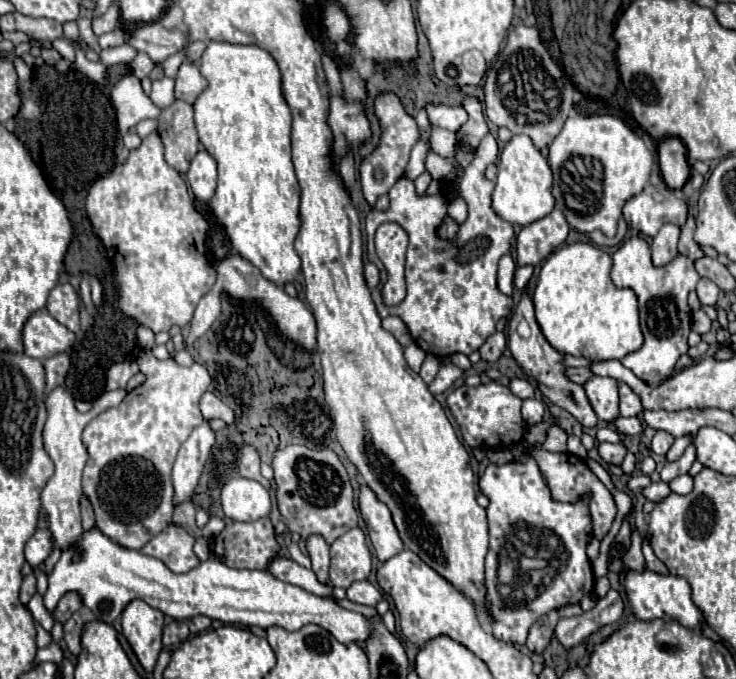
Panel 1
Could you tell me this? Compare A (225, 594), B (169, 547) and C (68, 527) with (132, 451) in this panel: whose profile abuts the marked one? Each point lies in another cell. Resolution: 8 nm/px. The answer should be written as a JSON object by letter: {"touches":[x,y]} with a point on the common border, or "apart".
{"A":{"touches":[114,541]},"B":{"touches":[155,535]},"C":{"touches":[87,457]}}

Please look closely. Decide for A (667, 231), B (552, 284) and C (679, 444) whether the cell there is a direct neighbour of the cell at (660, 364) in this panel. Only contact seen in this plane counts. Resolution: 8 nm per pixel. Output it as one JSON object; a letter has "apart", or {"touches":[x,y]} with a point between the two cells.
{"A":{"touches":[651,258]},"B":{"touches":[638,306]},"C":"apart"}

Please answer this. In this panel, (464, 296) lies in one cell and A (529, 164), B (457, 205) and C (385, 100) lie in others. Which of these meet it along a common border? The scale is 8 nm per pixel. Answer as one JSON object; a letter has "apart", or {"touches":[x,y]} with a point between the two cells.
{"A":{"touches":[494,209]},"B":{"touches":[466,211]},"C":{"touches":[393,184]}}

